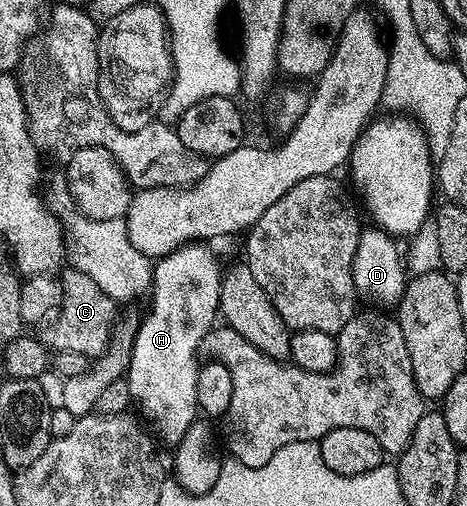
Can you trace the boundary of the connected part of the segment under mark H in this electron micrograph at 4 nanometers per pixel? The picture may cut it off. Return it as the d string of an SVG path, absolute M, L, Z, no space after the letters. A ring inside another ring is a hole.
M191 242L156 260L151 284L153 300L145 319L143 315L137 324L137 336L133 338L133 351L129 355L127 382L130 400L162 444L180 443L199 415L199 362L195 357L202 337L213 330L218 318L223 278L216 257L205 247L208 246L204 242Z

